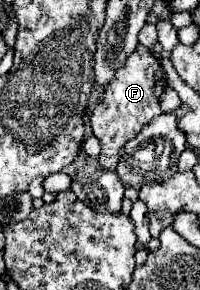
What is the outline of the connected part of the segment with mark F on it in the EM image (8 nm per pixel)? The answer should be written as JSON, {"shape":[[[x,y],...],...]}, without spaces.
{"shape":[[[138,46],[136,52],[128,56],[124,68],[120,68],[116,76],[110,80],[110,84],[106,86],[104,100],[94,108],[92,118],[90,118],[92,132],[102,144],[102,152],[98,156],[98,162],[102,168],[114,172],[124,144],[132,140],[136,134],[140,134],[142,126],[148,124],[148,120],[162,114],[158,102],[164,92],[164,84],[166,84],[166,74],[160,62],[152,56],[150,50]]]}

